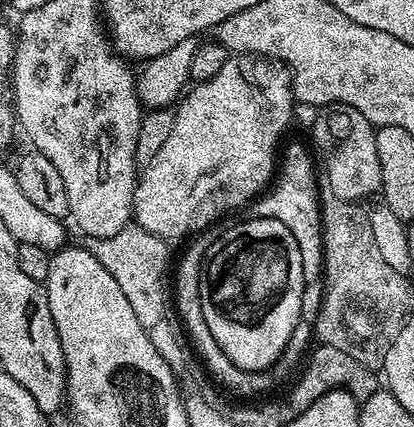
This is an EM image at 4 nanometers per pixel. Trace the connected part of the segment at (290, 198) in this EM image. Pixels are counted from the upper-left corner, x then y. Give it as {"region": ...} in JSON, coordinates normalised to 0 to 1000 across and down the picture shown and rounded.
{"region":[[[710,335],[693,354],[688,347],[679,356],[676,389],[669,393],[667,417],[659,422],[657,436],[630,461],[611,468],[611,511],[679,518],[686,527],[696,527],[696,546],[778,536],[778,487],[773,454],[768,457],[773,410],[763,398],[761,365],[754,361],[751,347],[742,344],[729,335]]]}

